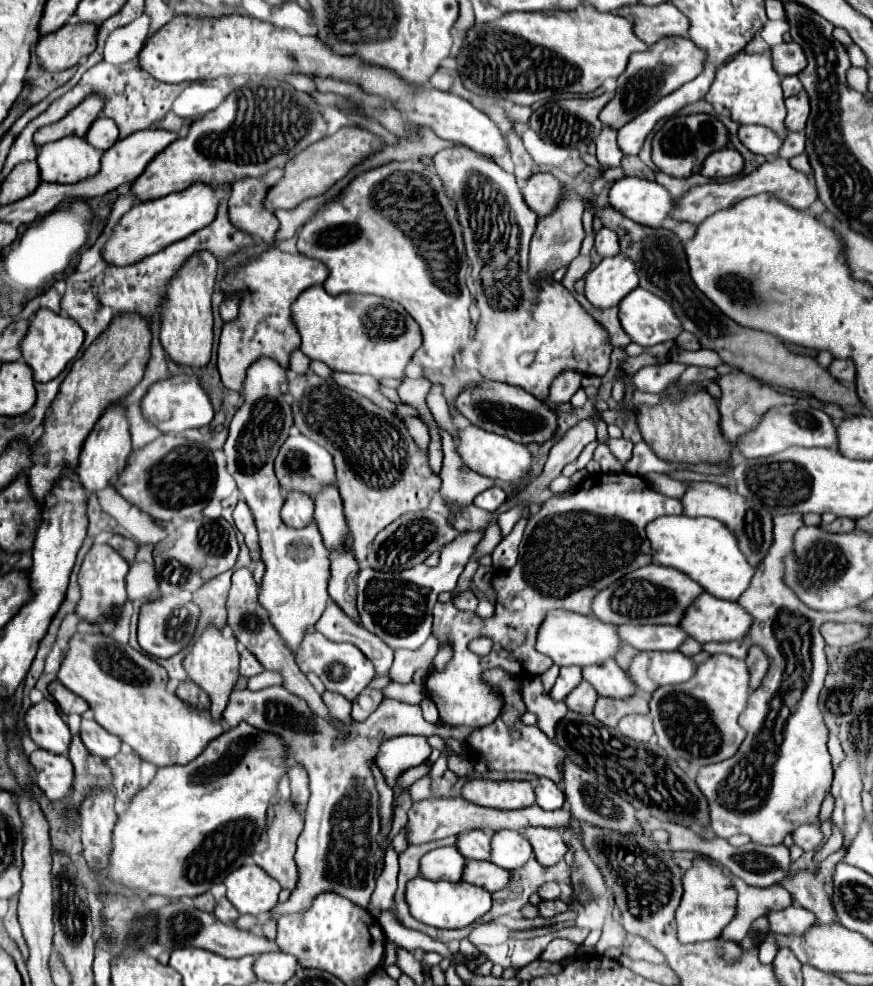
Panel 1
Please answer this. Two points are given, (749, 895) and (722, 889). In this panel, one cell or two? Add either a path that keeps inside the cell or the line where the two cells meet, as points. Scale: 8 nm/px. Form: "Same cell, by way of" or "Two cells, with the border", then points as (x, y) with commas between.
Two cells, with the border (708, 859), (713, 865), (721, 869), (737, 890), (735, 916), (722, 930), (719, 939)

